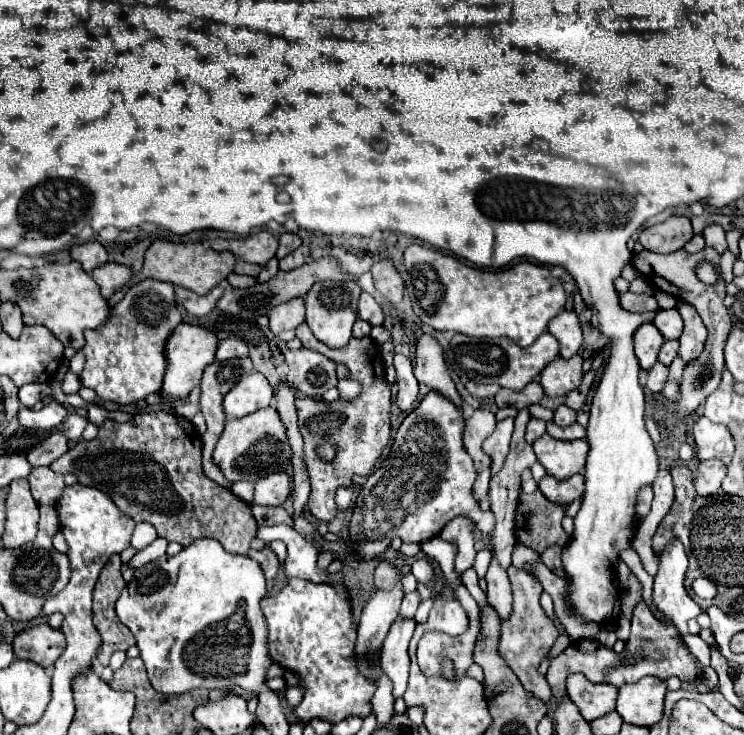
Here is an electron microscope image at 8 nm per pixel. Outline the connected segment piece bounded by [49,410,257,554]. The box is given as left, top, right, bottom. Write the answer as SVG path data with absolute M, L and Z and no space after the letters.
M143 412L135 414L131 422L119 424L105 420L99 432L107 432L107 440L81 440L71 446L61 458L57 458L49 468L61 474L75 474L85 486L95 486L109 494L111 500L131 516L135 522L149 522L155 526L157 534L167 542L177 542L181 546L193 544L197 538L219 540L221 546L231 554L247 554L249 542L257 536L257 522L251 514L251 506L239 500L231 490L221 488L203 474L201 468L201 436L195 426L173 412Z

